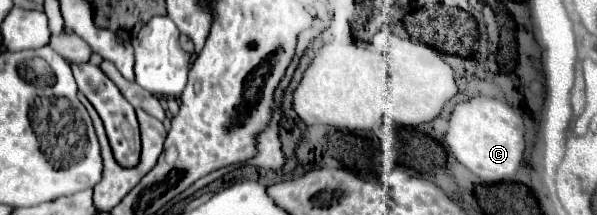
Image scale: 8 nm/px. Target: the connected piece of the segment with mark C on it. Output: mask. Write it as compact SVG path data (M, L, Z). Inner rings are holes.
M480 95L458 103L448 117L448 131L444 137L454 157L474 175L478 175L484 183L512 181L516 171L520 169L524 155L522 115L502 99Z

